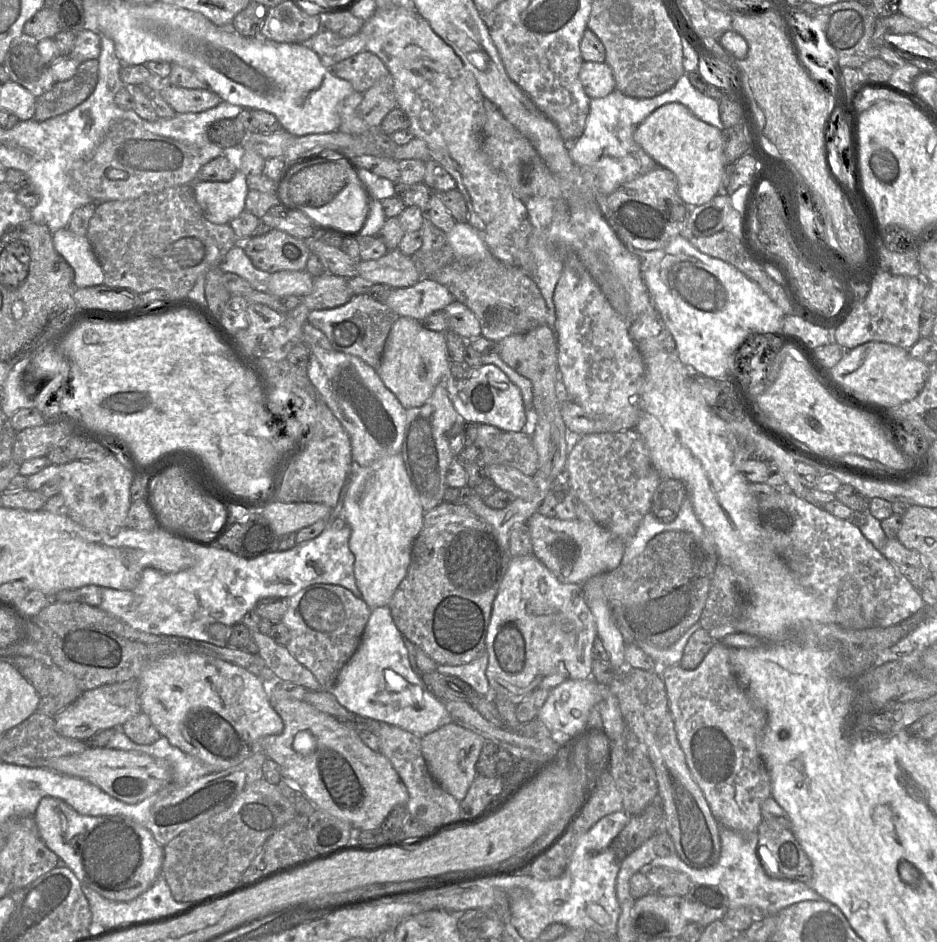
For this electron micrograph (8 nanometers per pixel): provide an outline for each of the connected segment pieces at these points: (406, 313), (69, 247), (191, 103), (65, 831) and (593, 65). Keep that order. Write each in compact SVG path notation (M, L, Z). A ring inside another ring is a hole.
M422 278L411 287L392 289L385 304L399 317L422 321L435 312L443 311L453 301L455 298L447 287Z
M61 228L53 233L53 245L74 270L74 287L102 285L104 272L86 236Z
M166 84L160 89L163 99L178 113L199 113L220 105L223 100L208 87L187 89Z
M49 796L40 800L33 817L45 845L65 863L82 885L108 900L131 901L145 892L162 873L163 847L155 841L147 827L128 817L82 815L63 800Z
M584 61L579 72L579 79L585 93L592 98L603 98L615 90L615 79L606 62Z

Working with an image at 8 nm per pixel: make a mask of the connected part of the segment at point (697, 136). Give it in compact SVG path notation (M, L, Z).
M668 103L653 111L635 129L635 142L657 163L672 171L681 199L699 206L720 192L725 171L723 134L720 129L698 119L680 103Z

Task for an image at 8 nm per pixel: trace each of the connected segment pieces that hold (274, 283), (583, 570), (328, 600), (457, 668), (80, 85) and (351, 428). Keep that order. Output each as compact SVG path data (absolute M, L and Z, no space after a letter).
M283 270L271 274L268 292L282 298L287 295L304 297L312 291L314 277L306 270Z
M536 511L526 524L530 529L533 554L562 583L582 585L596 575L616 569L624 555L625 543L595 520L561 520Z
M314 584L288 600L283 622L289 629L289 652L315 676L323 689L331 689L337 677L357 650L372 613L366 602L350 590L333 584Z
M485 651L480 656L466 664L437 664L437 671L461 679L469 684L479 695L489 696L491 694L491 687L486 675L487 665L488 654Z
M97 59L81 63L72 78L56 82L50 90L36 98L33 119L43 122L65 114L84 102L97 85L98 70Z
M309 346L308 377L324 402L347 432L354 466L402 454L406 427L406 409L385 386L377 370L351 354Z

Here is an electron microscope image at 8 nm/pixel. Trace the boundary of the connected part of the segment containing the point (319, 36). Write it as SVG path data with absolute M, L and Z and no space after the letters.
M320 30L307 42L299 44L306 44L318 54L324 66L331 68L344 59L366 51L367 37L360 32L350 37L343 37L328 30Z

